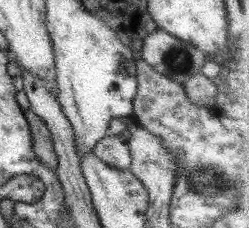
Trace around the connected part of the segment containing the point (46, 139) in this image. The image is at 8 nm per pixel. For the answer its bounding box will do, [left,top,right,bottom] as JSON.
[24,108,59,172]

